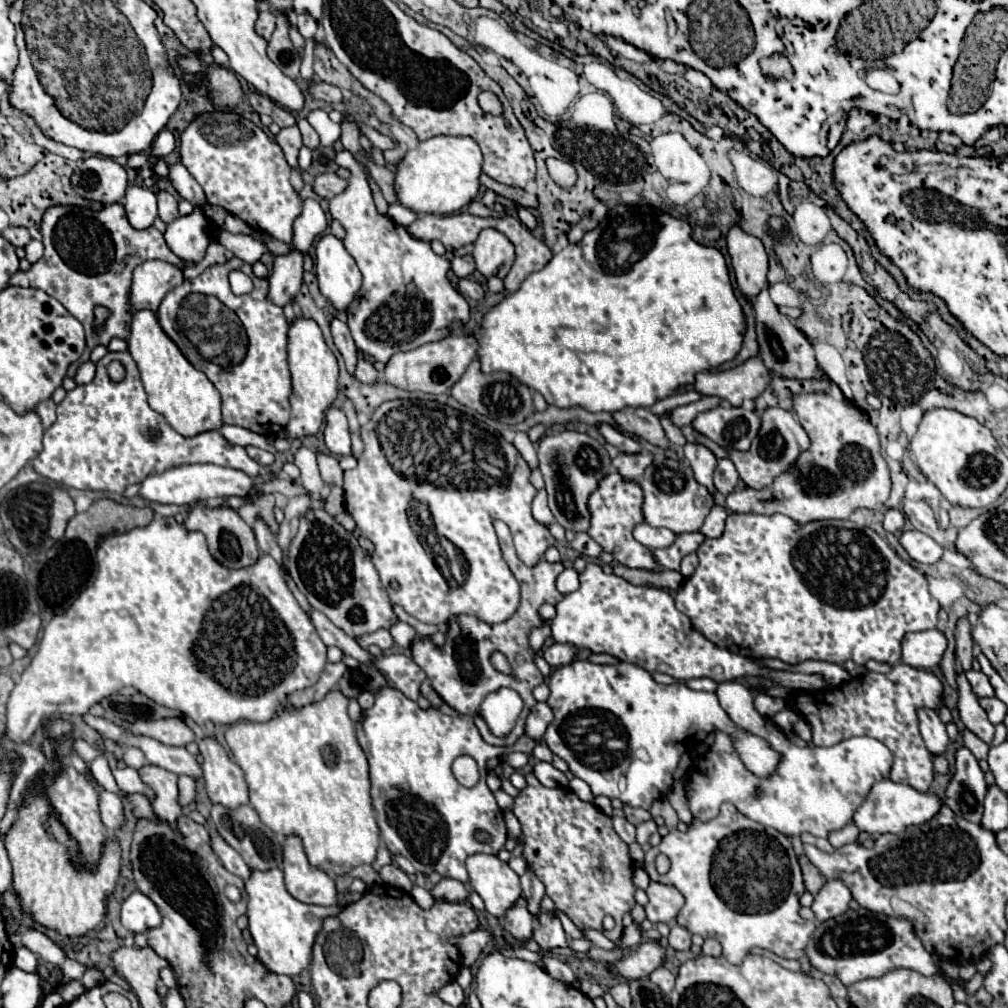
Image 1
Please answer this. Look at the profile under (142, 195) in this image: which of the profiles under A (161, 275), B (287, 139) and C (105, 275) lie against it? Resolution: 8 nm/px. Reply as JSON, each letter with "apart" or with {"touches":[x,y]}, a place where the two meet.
{"A":"apart","B":"apart","C":{"touches":[129,220]}}

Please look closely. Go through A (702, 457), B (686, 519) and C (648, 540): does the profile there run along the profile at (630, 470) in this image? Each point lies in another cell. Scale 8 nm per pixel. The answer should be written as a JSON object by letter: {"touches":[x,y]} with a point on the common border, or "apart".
{"A":"apart","B":{"touches":[645,468]},"C":"apart"}

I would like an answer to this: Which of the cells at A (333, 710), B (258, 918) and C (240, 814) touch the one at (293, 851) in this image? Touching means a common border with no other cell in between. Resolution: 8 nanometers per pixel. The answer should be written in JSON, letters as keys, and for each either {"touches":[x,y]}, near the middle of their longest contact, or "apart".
{"A":{"touches":[307,855]},"B":{"touches":[301,900]},"C":{"touches":[282,852]}}

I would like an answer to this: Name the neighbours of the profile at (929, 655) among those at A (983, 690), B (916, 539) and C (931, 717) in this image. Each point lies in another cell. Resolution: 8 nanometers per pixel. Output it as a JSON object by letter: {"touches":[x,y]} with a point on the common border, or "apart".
{"A":"apart","B":"apart","C":"apart"}

